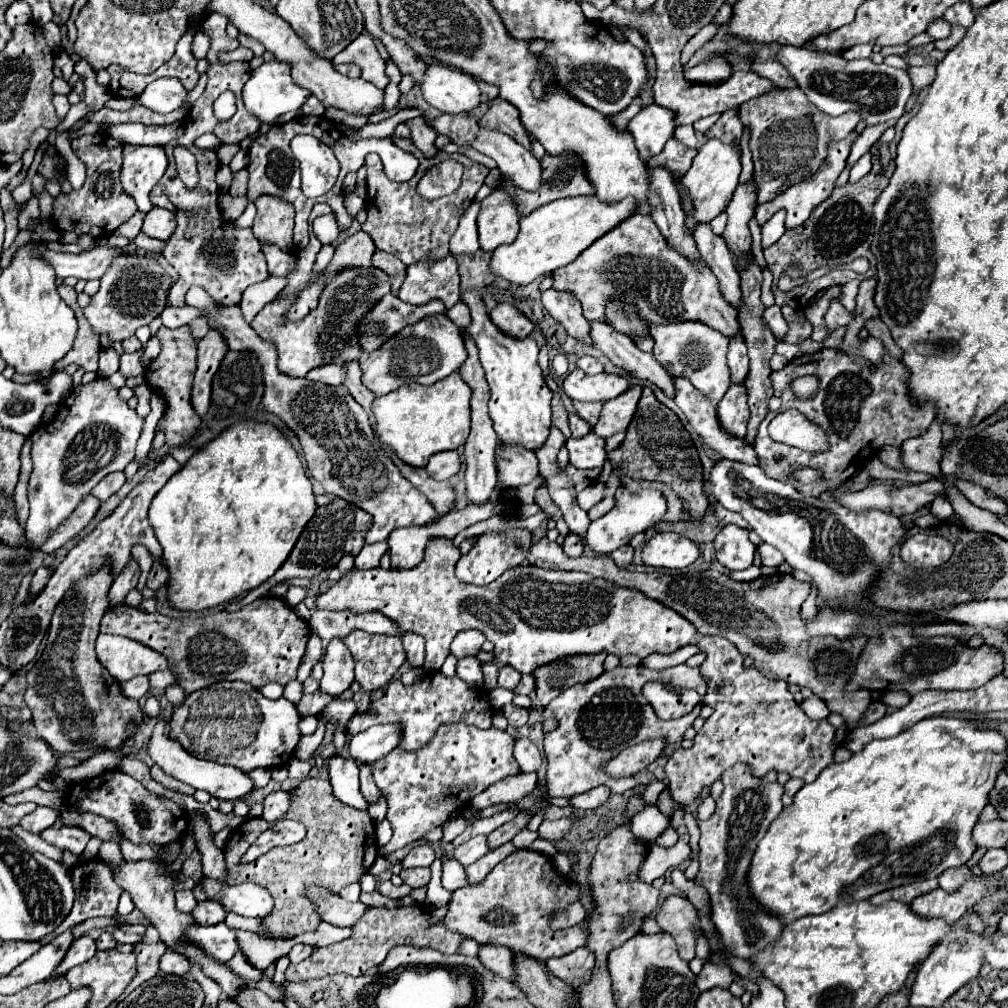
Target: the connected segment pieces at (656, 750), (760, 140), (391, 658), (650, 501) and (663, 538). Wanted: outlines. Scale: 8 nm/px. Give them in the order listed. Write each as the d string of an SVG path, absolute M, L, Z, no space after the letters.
M662 738L640 742L636 746L624 748L624 752L620 752L620 756L612 758L604 770L608 776L614 776L614 778L632 776L632 774L644 770L648 764L652 764L662 754L664 748L666 748L666 740L662 740Z
M800 88L774 90L740 104L738 116L750 130L748 148L754 162L754 184L758 184L758 204L770 202L786 188L810 178L824 164L828 144L846 138L862 118L858 112L846 112L838 118L830 118L814 108Z
M354 630L344 638L344 644L348 646L356 664L356 682L366 692L386 686L406 662L402 638Z
M620 486L616 490L616 506L602 518L590 522L590 528L586 532L586 544L596 554L610 554L616 548L626 546L634 534L646 532L648 528L656 526L664 516L664 512L666 512L666 500L658 490L640 490L638 494L632 494L628 488Z
M658 532L646 540L642 548L642 562L654 568L680 570L690 566L698 558L698 546L686 536L674 532Z

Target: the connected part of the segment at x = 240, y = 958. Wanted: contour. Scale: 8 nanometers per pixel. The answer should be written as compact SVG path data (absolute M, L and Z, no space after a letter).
M238 952L238 954L228 962L228 966L230 966L230 970L232 970L236 976L248 978L248 980L252 980L252 982L256 982L256 980L264 978L264 972L256 970L254 966L250 966L250 964L246 962L246 958L244 958L244 954L242 954L242 952Z

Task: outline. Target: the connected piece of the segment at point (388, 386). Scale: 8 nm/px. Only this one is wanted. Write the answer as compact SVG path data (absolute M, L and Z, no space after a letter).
M446 316L424 318L414 326L406 326L400 334L390 338L382 348L374 350L362 364L362 384L376 396L390 394L404 384L430 386L434 380L444 380L446 376L460 370L468 358L464 338L460 328Z

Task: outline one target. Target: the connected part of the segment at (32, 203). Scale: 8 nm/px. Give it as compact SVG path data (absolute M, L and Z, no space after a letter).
M33 195L29 199L29 201L26 203L26 207L23 209L23 211L18 216L19 230L26 229L31 219L40 221L39 215L40 215L40 209L39 209L38 195Z

